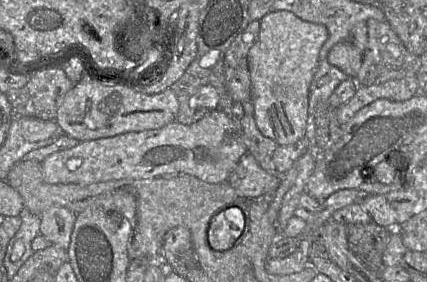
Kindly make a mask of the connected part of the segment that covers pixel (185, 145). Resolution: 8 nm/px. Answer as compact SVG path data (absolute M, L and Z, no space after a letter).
M215 110L191 125L174 120L160 129L82 141L73 148L50 154L41 162L41 168L48 184L89 185L121 179L158 178L174 171L218 184L228 180L246 153L241 126L237 127L224 112Z

